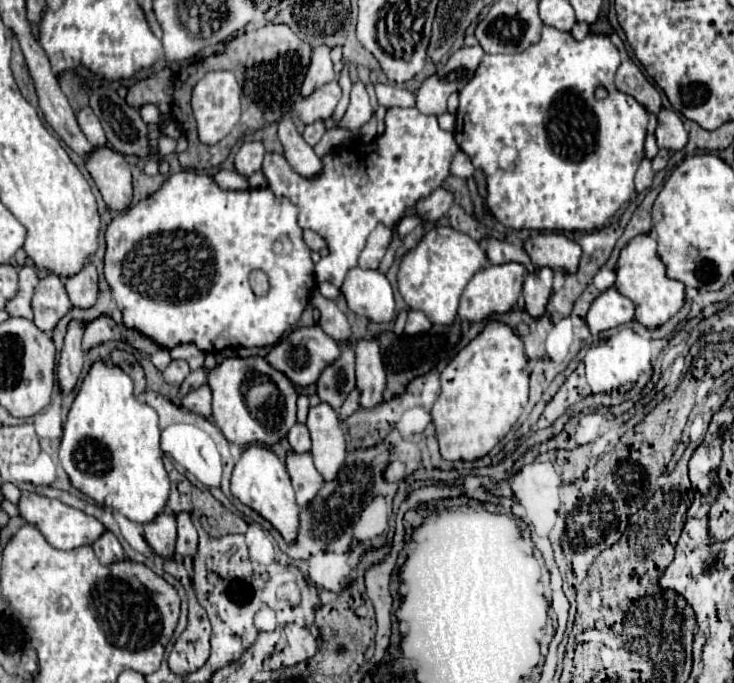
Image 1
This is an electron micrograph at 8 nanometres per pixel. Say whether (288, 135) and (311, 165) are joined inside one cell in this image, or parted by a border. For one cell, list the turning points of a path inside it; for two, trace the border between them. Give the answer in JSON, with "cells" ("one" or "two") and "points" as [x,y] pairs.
{"cells":"one","points":[[294,154]]}

